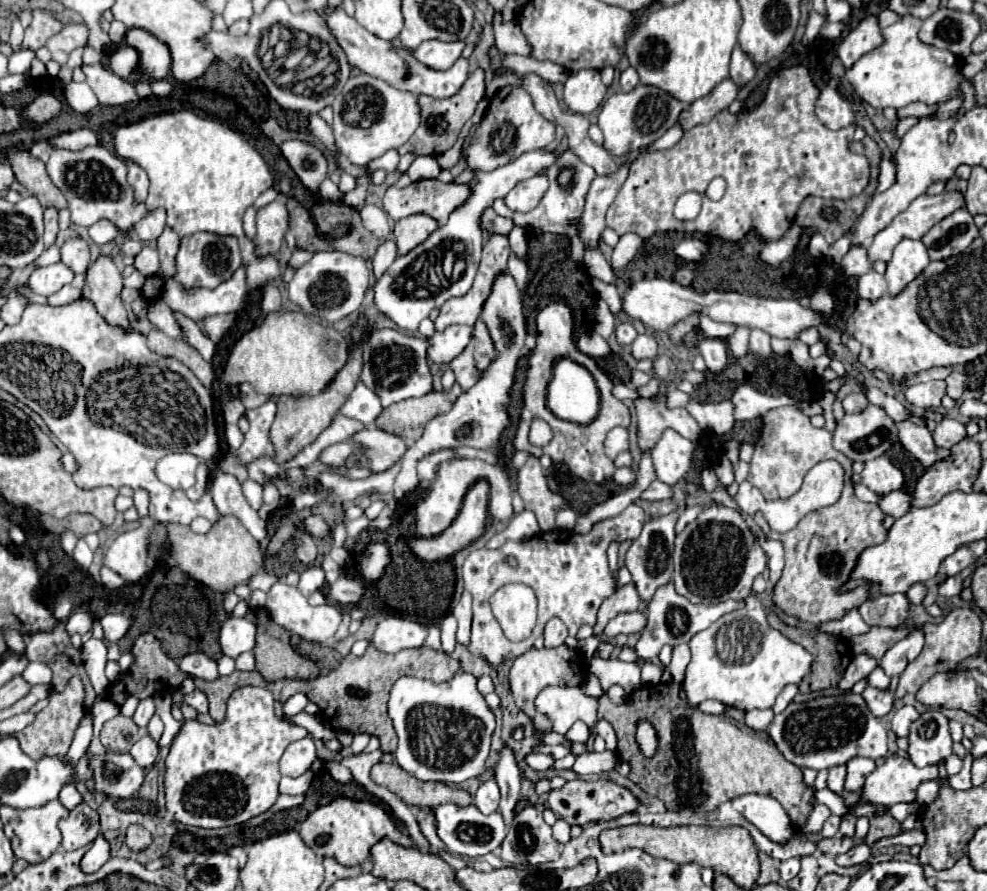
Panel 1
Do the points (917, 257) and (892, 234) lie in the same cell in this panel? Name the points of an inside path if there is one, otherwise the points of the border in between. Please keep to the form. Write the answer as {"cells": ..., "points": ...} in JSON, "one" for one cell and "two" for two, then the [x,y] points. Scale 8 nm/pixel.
{"cells":"two","points":[[887,263],[892,259],[892,254],[895,250],[895,247],[903,239],[907,238],[921,240]]}

